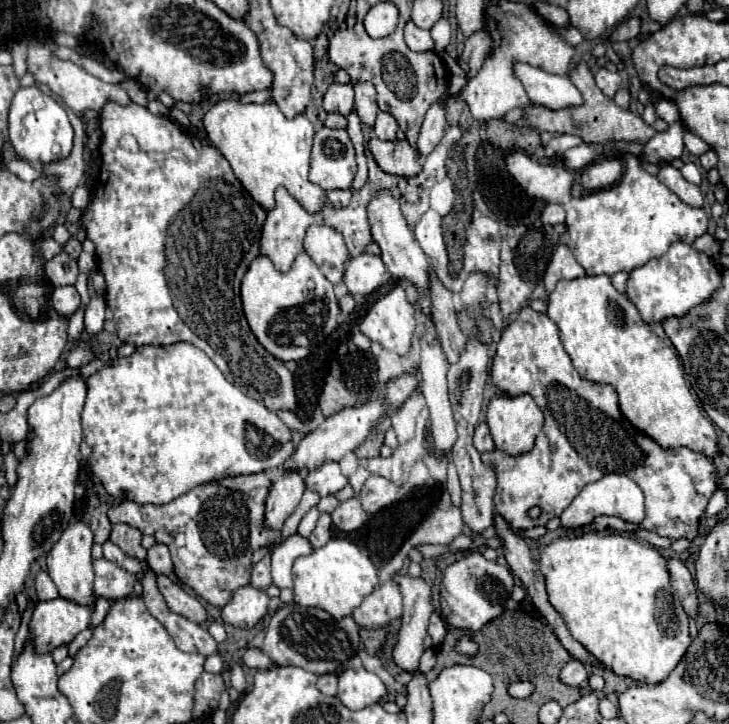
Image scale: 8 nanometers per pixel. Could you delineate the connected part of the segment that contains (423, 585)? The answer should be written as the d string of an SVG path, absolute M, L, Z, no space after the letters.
M393 574L391 580L399 586L405 606L399 642L395 646L393 658L403 670L417 670L419 658L425 650L423 638L427 636L429 616L433 614L431 586L423 578L409 578L401 574Z

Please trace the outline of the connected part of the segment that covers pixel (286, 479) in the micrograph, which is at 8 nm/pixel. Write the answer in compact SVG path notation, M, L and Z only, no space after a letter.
M283 472L271 486L265 502L265 526L279 530L283 522L297 508L305 492L305 482L301 472Z

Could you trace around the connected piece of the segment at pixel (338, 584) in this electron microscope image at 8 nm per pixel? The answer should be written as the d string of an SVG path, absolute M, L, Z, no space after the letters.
M333 538L323 548L317 548L307 558L297 558L293 564L295 602L307 608L321 608L333 618L351 616L367 594L379 588L377 568L367 552L349 540Z

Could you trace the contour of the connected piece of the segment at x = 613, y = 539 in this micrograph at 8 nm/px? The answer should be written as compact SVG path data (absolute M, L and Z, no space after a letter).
M589 532L577 538L559 538L549 546L543 546L539 566L547 582L549 602L565 620L571 636L583 644L605 670L611 670L617 676L629 676L635 682L659 684L671 674L689 648L687 614L671 590L665 558L653 546L621 534Z

